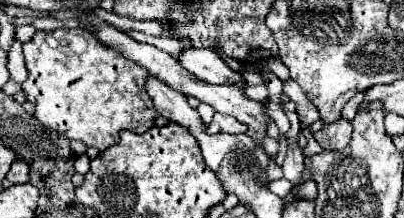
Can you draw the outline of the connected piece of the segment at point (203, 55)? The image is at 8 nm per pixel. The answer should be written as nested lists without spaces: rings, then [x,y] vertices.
[[[203,47],[203,49],[181,49],[179,55],[177,55],[177,61],[189,69],[191,75],[199,77],[201,81],[207,81],[207,83],[215,83],[215,85],[241,85],[241,77],[221,61],[221,57],[209,49],[209,47]]]

